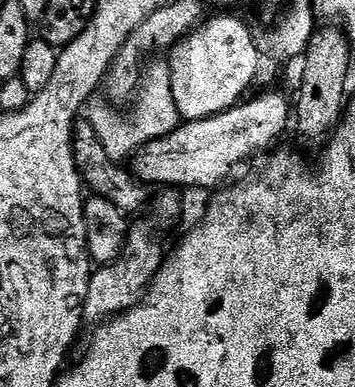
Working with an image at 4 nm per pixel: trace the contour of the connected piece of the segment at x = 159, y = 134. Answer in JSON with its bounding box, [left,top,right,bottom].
[87,61,183,159]

